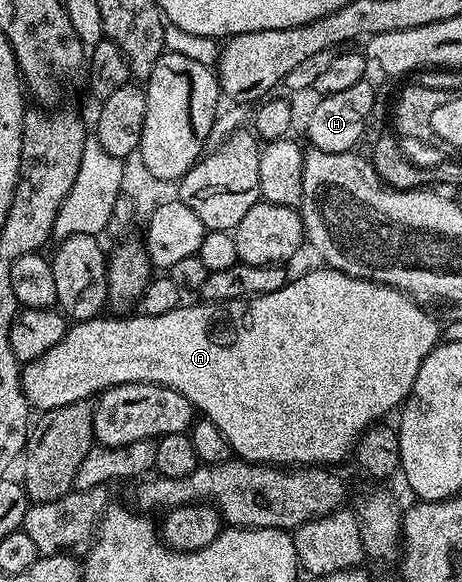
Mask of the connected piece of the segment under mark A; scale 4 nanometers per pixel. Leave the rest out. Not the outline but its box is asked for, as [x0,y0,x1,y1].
[21,267,440,467]

